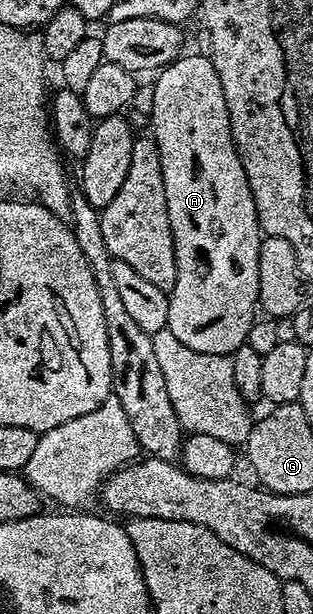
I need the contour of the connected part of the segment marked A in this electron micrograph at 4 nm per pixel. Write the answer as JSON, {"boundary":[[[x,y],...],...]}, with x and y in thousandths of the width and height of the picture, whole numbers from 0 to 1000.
{"boundary":[[[578,88],[498,124],[498,137],[486,142],[486,213],[482,225],[498,228],[505,249],[518,262],[518,295],[530,308],[530,340],[543,353],[543,379],[556,393],[556,425],[562,427],[562,456],[556,471],[537,476],[537,529],[534,539],[556,542],[594,568],[620,568],[633,575],[738,580],[764,565],[783,564],[792,544],[824,513],[824,412],[837,378],[818,352],[812,321],[799,314],[799,301],[786,295],[786,275],[773,275],[773,262],[754,248],[754,233],[741,226],[735,191],[722,178],[722,158],[709,151],[709,132],[696,132],[696,119],[684,112],[674,94],[652,90]]]}

